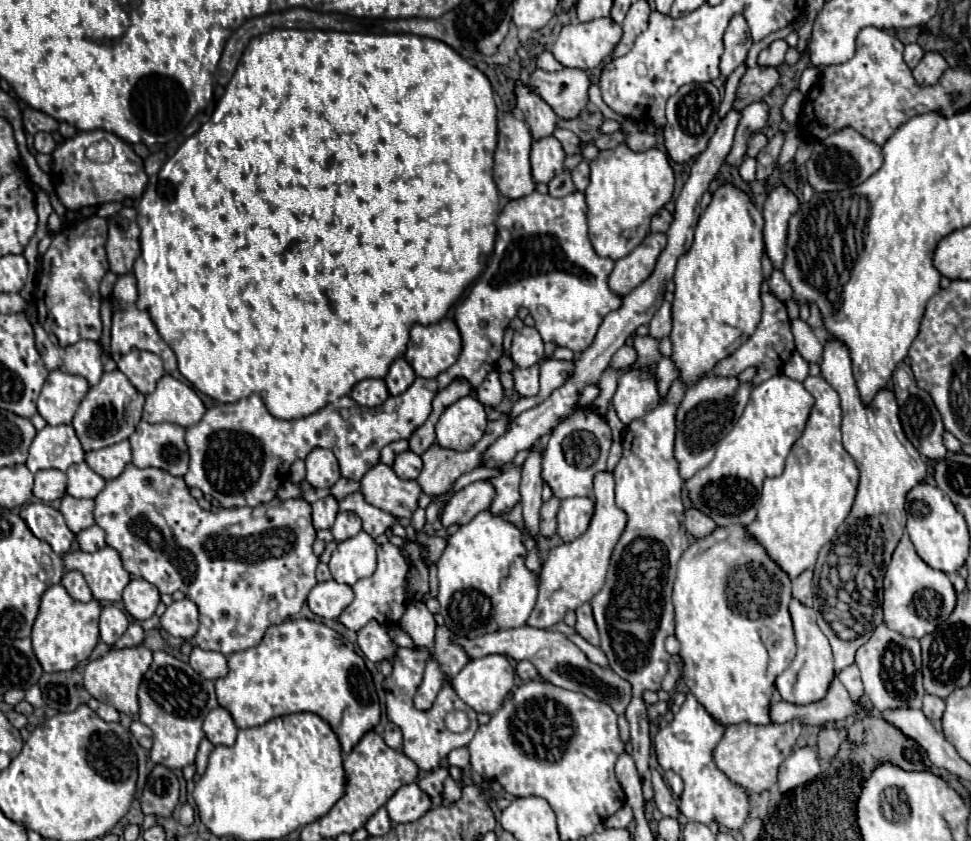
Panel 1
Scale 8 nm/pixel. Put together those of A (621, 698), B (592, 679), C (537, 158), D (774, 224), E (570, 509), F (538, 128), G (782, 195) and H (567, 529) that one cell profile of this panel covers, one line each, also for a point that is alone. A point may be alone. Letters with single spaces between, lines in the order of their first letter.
A B
C
D G
E H
F

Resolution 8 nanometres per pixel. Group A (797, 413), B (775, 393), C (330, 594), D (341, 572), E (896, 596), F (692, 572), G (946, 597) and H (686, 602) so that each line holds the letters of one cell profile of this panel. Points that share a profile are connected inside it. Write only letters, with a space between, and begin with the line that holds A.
A B
C
D
E G
F H

